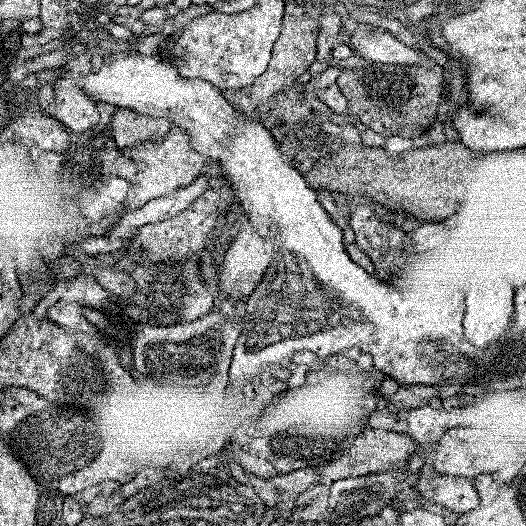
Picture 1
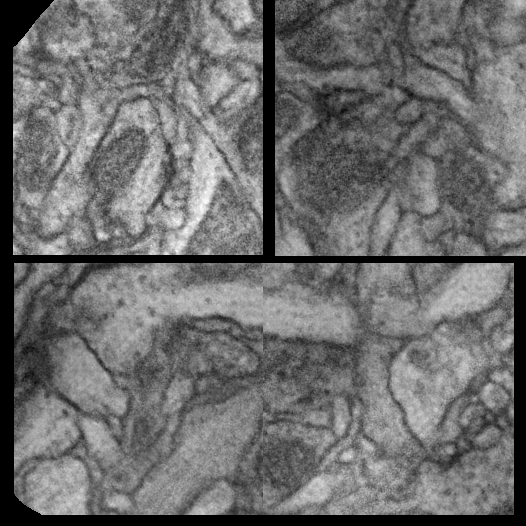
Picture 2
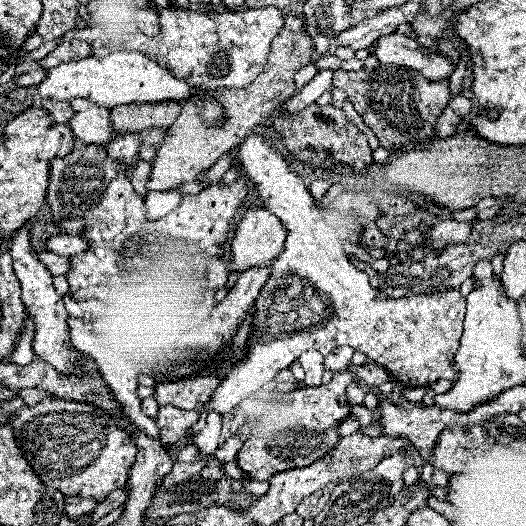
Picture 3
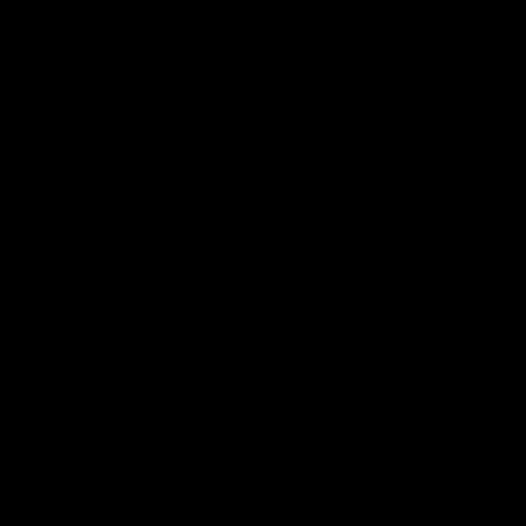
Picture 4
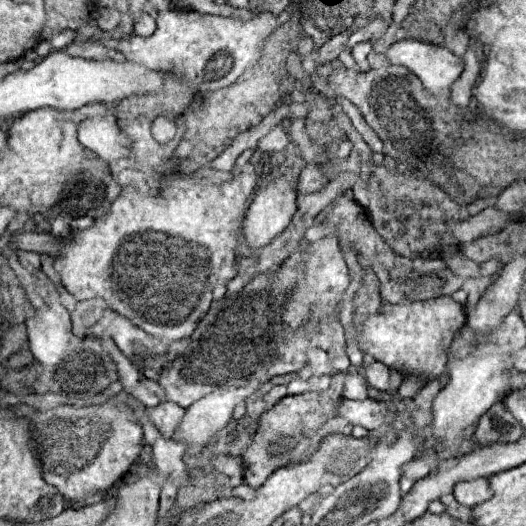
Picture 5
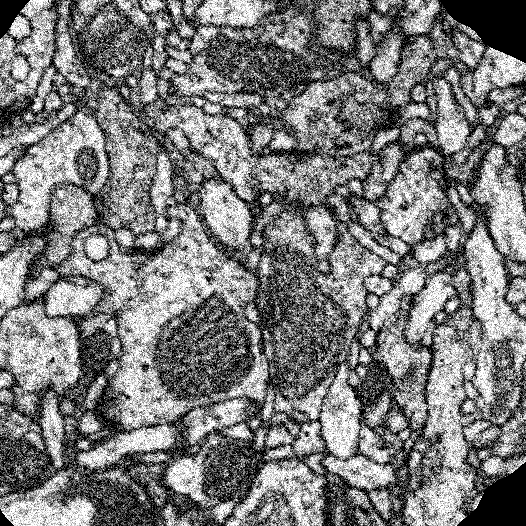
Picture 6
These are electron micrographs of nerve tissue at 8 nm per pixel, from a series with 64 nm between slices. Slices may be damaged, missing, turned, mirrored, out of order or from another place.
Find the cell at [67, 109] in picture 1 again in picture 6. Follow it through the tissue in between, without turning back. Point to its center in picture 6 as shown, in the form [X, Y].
[79, 296]

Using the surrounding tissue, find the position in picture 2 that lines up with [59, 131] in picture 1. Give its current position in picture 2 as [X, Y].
[512, 201]

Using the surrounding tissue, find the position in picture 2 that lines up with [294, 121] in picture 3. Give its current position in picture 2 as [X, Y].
[331, 372]

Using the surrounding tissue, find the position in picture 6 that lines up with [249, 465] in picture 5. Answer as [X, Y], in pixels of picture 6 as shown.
[403, 409]

